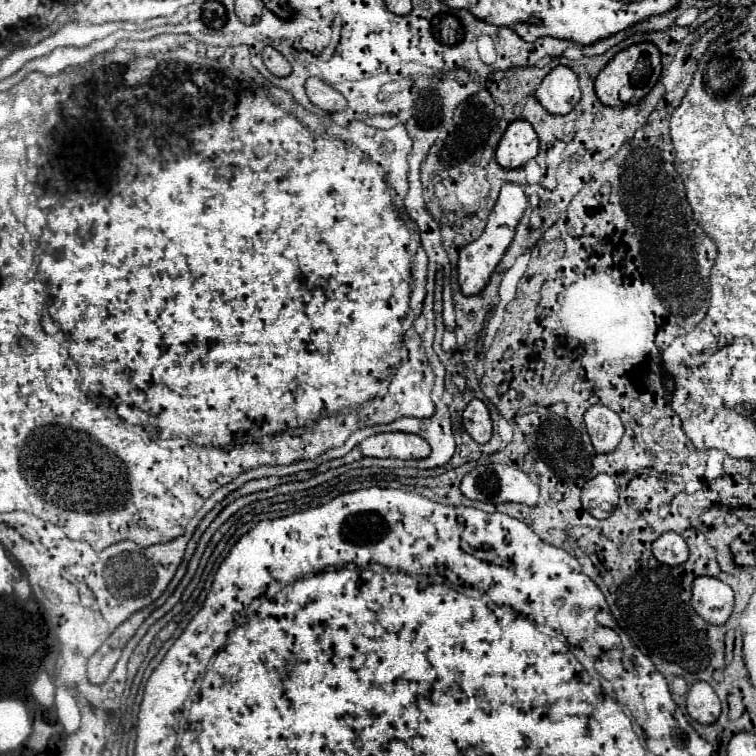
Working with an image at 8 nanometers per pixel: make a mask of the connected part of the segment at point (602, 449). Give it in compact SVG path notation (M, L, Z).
M591 406L585 412L585 426L591 436L593 448L599 454L613 452L623 436L623 424L619 416L607 406Z

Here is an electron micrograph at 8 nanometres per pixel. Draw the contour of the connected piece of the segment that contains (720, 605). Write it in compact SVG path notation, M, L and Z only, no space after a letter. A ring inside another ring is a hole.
M699 576L695 580L691 606L705 622L715 626L725 624L731 616L733 602L733 590L725 582L711 576Z

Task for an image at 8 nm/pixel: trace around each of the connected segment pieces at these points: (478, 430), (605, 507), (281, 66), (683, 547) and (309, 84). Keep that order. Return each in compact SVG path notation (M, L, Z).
M471 400L463 410L463 428L477 444L487 444L491 438L491 416L481 400Z
M599 474L591 478L581 490L583 508L597 520L609 518L611 512L617 508L617 500L617 486L609 474Z
M267 46L263 50L263 64L275 76L289 76L291 74L291 64L285 60L285 56L281 52L277 52L271 46Z
M667 532L663 536L659 536L653 542L653 556L667 566L679 566L689 558L689 550L685 540L675 534L675 532Z
M309 78L305 82L305 90L309 100L325 112L341 112L347 108L347 100L343 98L343 94L339 94L337 90L333 90L329 84L325 84L319 78Z

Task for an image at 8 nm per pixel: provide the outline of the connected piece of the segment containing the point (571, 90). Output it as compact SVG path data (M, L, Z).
M567 66L553 68L539 84L535 98L553 116L569 114L581 100L577 74Z

